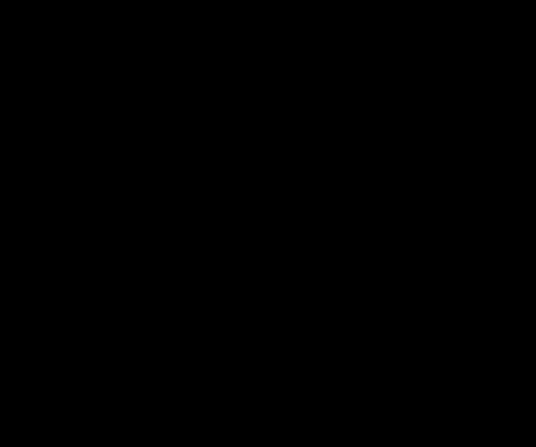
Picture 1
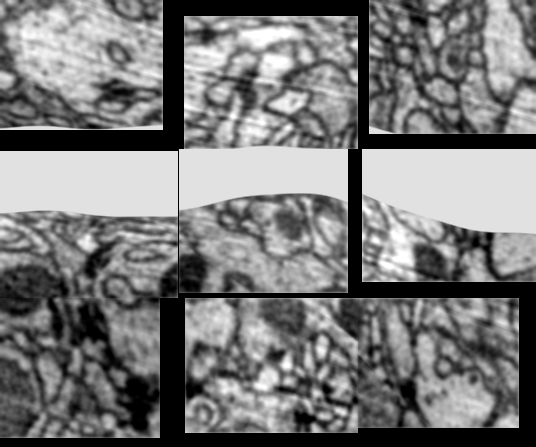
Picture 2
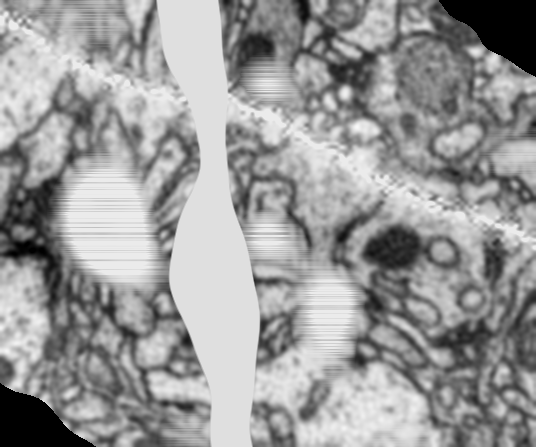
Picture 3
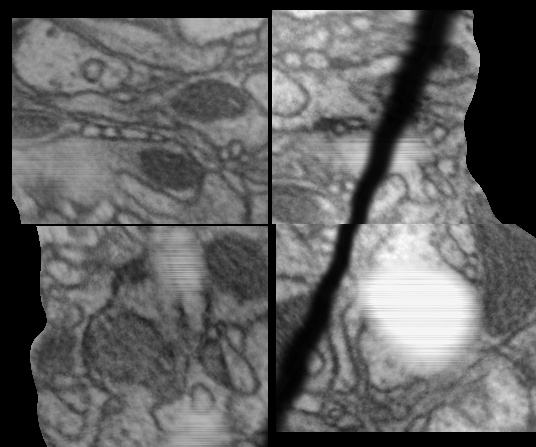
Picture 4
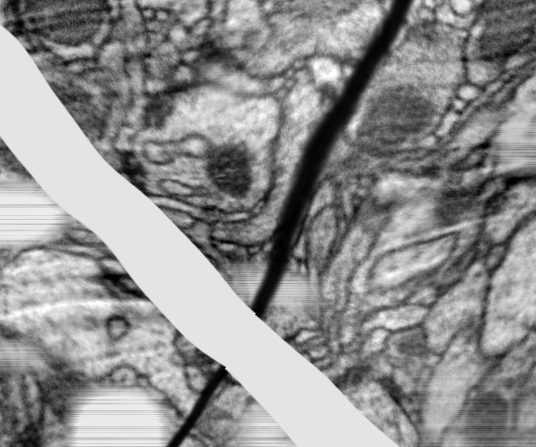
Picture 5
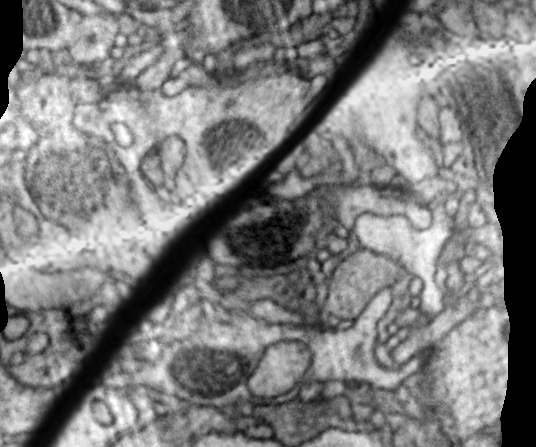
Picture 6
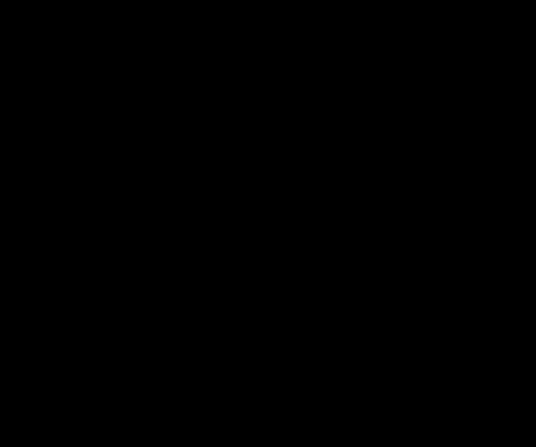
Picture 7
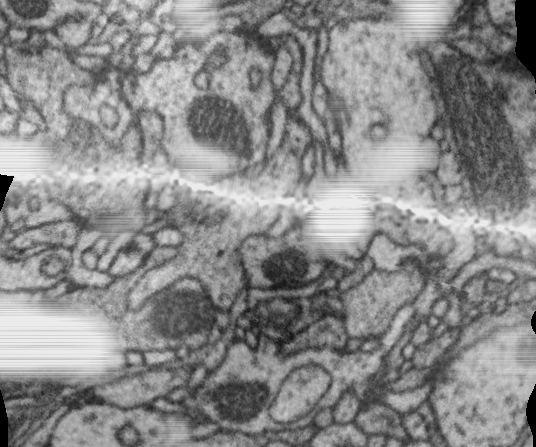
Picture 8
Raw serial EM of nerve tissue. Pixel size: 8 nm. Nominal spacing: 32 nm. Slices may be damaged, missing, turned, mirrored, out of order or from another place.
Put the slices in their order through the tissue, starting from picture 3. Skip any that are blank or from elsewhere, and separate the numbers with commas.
3, 5, 2, 8, 4, 6

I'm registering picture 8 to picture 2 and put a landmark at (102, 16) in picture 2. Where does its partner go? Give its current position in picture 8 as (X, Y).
(417, 122)

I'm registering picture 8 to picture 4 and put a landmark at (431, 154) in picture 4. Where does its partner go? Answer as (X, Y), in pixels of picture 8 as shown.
(492, 259)

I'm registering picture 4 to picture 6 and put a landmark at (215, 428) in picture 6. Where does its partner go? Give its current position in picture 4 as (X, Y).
(207, 52)

